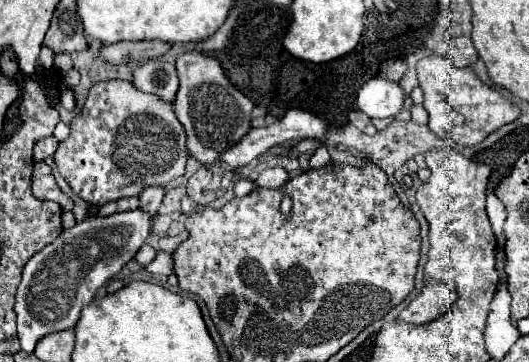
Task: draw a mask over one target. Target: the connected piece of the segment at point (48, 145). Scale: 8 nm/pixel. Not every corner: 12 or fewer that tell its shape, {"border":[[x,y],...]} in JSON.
{"border":[[55,136],[41,138],[35,144],[33,158],[53,156],[59,142]]}

